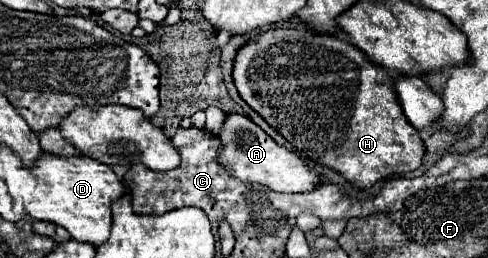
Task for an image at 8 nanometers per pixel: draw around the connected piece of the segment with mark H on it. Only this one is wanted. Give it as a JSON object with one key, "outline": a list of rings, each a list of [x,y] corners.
{"outline":[[[304,27],[270,29],[250,37],[238,49],[232,79],[240,97],[286,141],[290,141],[300,155],[308,155],[314,163],[336,169],[354,187],[368,189],[386,177],[416,171],[422,165],[424,141],[418,129],[408,123],[402,105],[398,103],[394,89],[398,75],[376,65],[362,67],[358,59],[352,59],[352,53],[362,51],[340,37],[316,35]]]}

